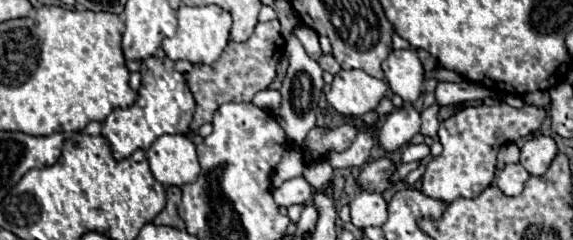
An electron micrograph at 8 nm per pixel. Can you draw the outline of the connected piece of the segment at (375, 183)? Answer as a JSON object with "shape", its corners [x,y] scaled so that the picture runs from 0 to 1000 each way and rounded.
{"shape":[[[665,658],[658,675],[634,692],[630,733],[627,733],[630,783],[644,800],[672,800],[675,783],[686,775],[679,758],[679,733],[686,725],[686,708],[689,708],[689,683],[679,658]]]}

